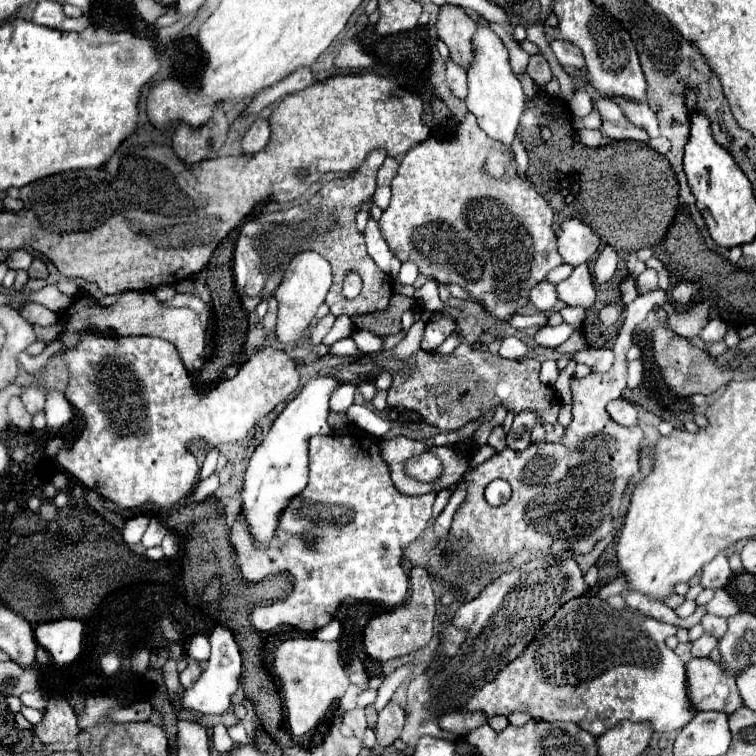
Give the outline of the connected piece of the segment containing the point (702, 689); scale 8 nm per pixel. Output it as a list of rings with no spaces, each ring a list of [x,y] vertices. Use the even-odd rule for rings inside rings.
[[[693,658],[687,668],[687,698],[699,710],[721,710],[733,714],[743,706],[735,678],[727,676],[717,662],[707,658]]]

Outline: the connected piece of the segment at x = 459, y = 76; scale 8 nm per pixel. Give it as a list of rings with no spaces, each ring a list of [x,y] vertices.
[[[451,60],[447,62],[447,84],[449,84],[449,90],[457,98],[465,98],[467,96],[467,74],[465,74],[463,68],[459,68]]]

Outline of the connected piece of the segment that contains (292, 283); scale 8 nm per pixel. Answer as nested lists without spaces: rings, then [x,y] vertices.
[[[301,252],[295,256],[283,276],[283,282],[275,290],[275,298],[279,304],[277,312],[277,330],[275,336],[283,344],[299,344],[307,338],[309,328],[315,320],[317,308],[323,304],[327,292],[331,288],[331,266],[317,252]]]

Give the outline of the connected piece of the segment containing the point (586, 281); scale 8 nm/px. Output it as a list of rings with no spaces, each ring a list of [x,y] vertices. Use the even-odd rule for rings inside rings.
[[[587,264],[573,268],[571,276],[557,284],[559,298],[569,306],[591,308],[595,304],[595,284]]]

